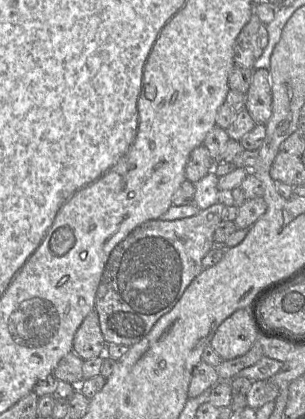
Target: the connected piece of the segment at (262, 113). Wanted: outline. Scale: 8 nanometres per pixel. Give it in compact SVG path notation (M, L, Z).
M267 69L253 71L246 94L245 108L256 124L267 124L272 115L272 91L270 73Z

